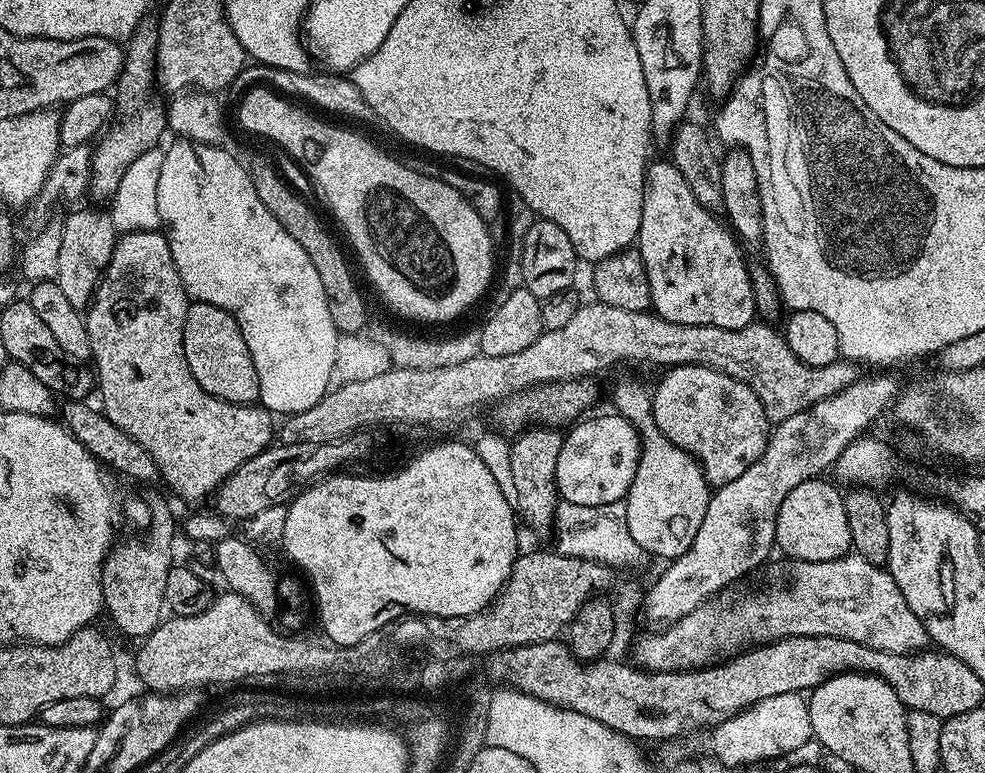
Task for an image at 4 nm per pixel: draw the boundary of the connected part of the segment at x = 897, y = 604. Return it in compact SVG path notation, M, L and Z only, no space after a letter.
M855 554L839 556L833 560L826 562L806 562L805 560L792 560L788 568L788 588L772 588L769 592L760 592L757 596L740 596L737 600L724 600L721 604L717 602L709 602L701 604L699 608L695 608L683 616L680 620L675 620L673 624L661 627L659 630L652 630L649 636L644 636L636 644L636 660L635 663L639 667L650 672L674 672L677 670L691 670L704 665L716 656L719 652L723 654L735 654L745 646L757 644L767 644L769 640L780 640L784 636L829 636L830 638L846 638L850 642L862 642L862 646L870 646L876 650L890 650L891 652L918 652L929 647L928 631L926 626L922 626L922 622L918 622L918 614L914 614L914 610L910 610L910 606L906 606L906 598L902 598L902 590L898 590L898 582L894 582L894 578L889 574L887 567L871 564L866 562L866 558Z

